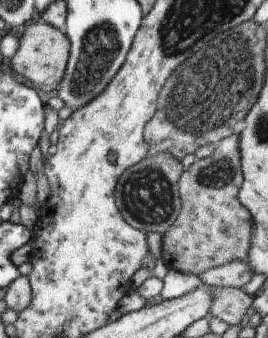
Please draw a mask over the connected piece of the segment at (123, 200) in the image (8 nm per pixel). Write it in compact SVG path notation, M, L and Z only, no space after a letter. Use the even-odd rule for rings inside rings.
M159 153L140 160L123 172L114 193L117 208L127 224L136 229L143 229L147 234L165 234L177 220L182 207L178 182L183 171L181 159L176 159L170 153Z

